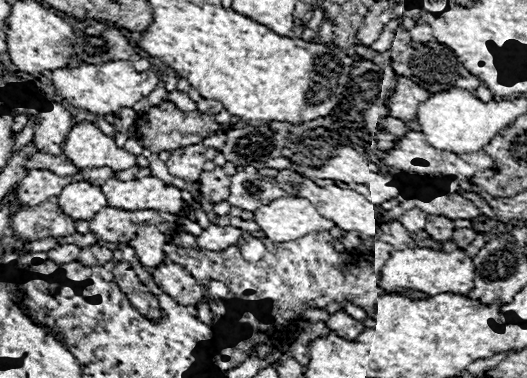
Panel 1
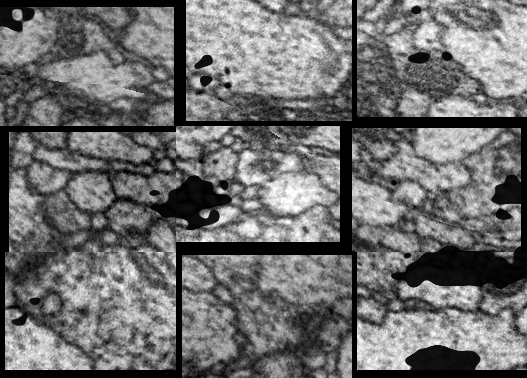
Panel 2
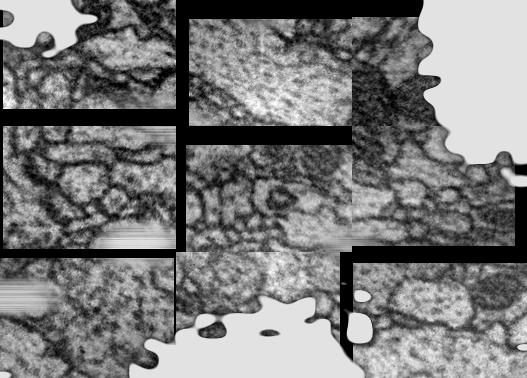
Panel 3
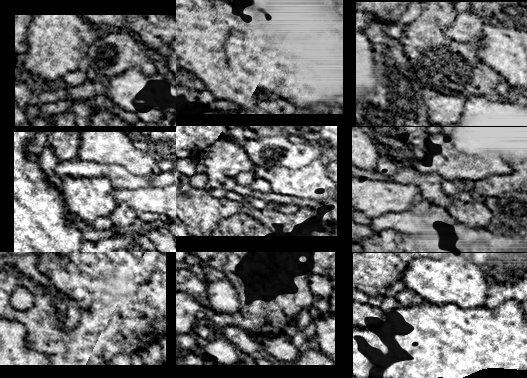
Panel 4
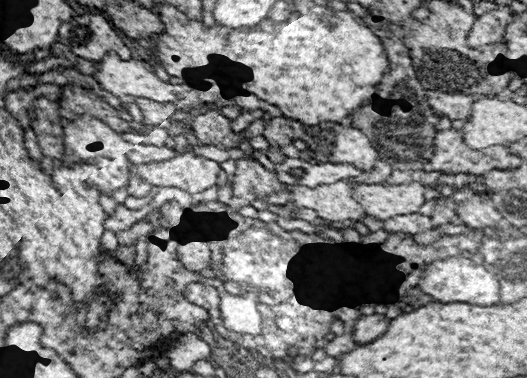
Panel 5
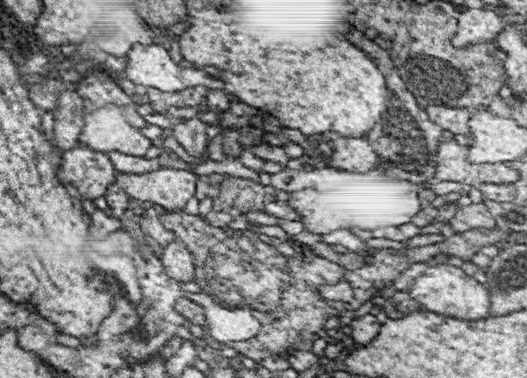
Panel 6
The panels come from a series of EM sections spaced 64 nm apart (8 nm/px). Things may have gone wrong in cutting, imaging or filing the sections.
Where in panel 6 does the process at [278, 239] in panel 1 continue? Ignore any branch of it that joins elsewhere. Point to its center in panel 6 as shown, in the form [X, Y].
[323, 212]

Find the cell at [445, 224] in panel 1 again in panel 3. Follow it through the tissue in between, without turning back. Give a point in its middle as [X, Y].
[417, 230]

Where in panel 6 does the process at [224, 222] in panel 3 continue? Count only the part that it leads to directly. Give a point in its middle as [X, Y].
[235, 197]

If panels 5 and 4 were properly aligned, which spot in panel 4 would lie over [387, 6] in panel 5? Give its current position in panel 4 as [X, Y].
[382, 11]

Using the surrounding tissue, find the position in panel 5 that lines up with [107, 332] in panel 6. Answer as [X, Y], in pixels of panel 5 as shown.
[121, 323]

